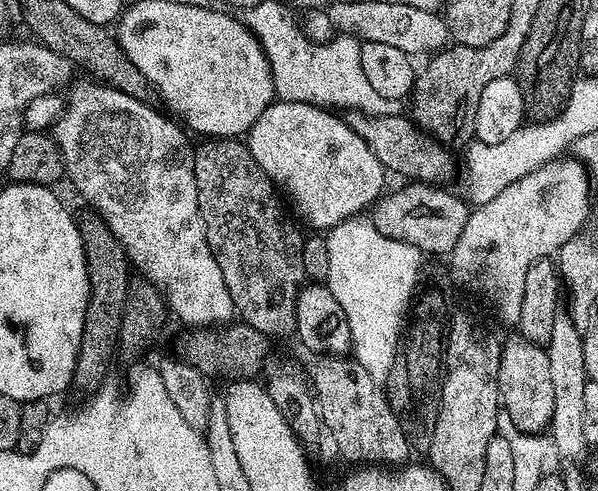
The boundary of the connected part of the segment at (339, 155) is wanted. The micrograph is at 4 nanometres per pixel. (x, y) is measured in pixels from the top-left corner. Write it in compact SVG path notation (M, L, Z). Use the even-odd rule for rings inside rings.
M274 101L250 128L245 143L266 176L285 192L294 210L315 230L329 230L360 215L361 210L380 199L382 188L387 184L387 171L365 140L353 132L342 117L320 105Z

